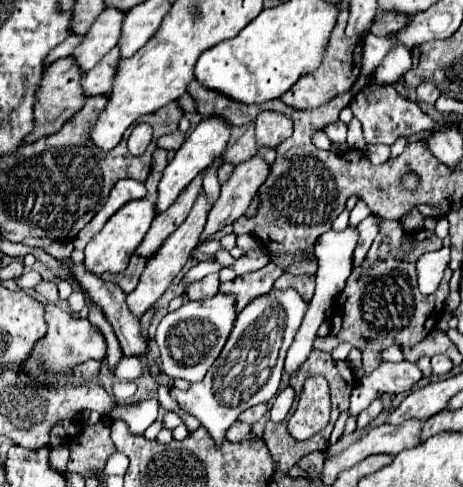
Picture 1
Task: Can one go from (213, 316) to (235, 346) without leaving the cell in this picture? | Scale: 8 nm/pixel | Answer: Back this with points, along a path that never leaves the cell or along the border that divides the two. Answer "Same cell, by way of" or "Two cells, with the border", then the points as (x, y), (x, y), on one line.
Two cells, with the border (188, 385), (200, 382), (205, 378), (211, 366), (214, 365), (215, 360), (219, 357), (225, 342), (227, 342), (238, 313)

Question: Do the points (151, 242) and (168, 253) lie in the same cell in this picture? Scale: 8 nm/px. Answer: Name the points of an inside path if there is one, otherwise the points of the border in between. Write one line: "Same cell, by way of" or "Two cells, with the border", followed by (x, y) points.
Two cells, with the border (146, 259), (150, 259), (159, 249), (159, 246), (162, 246), (163, 242), (183, 224), (191, 213), (199, 194), (203, 191)

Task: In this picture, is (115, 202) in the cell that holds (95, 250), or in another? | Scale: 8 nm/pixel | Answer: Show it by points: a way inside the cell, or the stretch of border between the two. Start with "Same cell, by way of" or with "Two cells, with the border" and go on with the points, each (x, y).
Two cells, with the border (84, 250), (85, 246), (91, 241), (91, 238), (103, 229), (107, 220), (121, 206), (124, 206), (131, 200), (146, 197)

